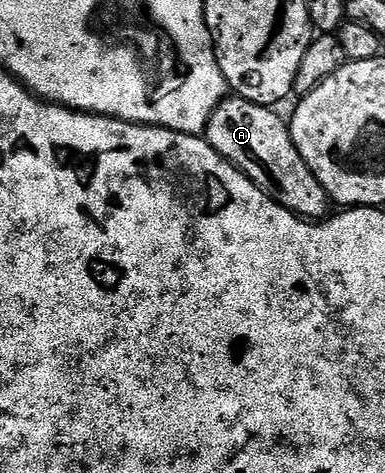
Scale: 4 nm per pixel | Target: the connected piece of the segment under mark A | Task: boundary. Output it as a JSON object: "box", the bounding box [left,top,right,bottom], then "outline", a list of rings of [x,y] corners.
{"box":[203,95,331,222],"outline":[[[226,95],[225,99],[217,105],[209,116],[209,123],[205,125],[203,133],[205,140],[217,151],[224,160],[230,160],[233,165],[243,173],[251,182],[255,182],[277,203],[282,204],[287,210],[291,210],[296,216],[314,222],[328,217],[331,212],[331,201],[319,178],[311,174],[311,166],[303,162],[303,154],[295,146],[295,142],[289,133],[288,123],[272,107],[255,102],[247,102],[241,96]]]}

